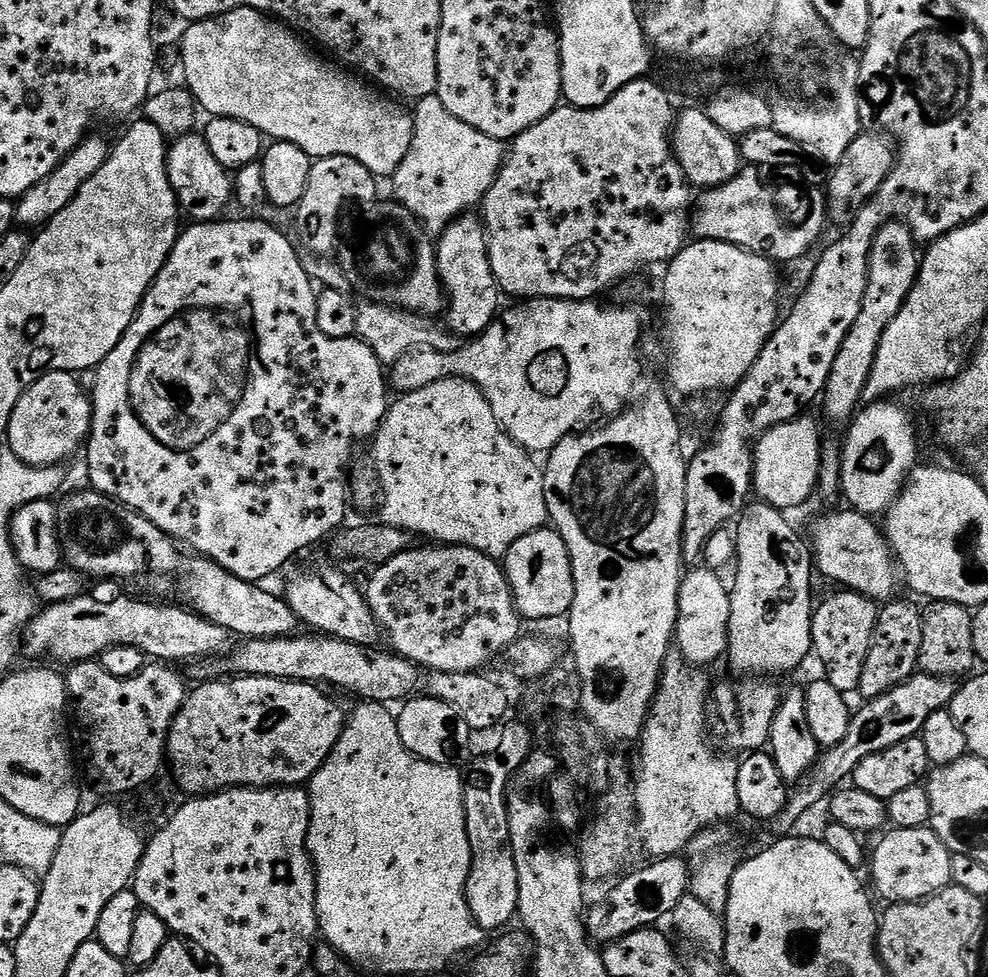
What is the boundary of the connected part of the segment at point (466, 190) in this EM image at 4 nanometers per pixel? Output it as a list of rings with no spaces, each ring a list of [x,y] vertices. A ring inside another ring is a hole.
[[[439,95],[415,101],[412,112],[412,141],[406,158],[390,177],[395,199],[424,225],[429,233],[439,234],[457,216],[463,216],[481,203],[494,186],[500,167],[504,165],[506,144],[495,140],[474,126],[466,126],[446,106]]]

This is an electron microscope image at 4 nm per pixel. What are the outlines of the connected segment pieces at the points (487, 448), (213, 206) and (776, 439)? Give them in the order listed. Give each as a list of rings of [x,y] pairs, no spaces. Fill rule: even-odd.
[[[445,378],[434,382],[430,386],[422,386],[422,390],[414,390],[413,392],[405,392],[399,398],[393,399],[388,405],[388,413],[384,416],[384,421],[380,424],[379,430],[376,431],[374,439],[371,441],[370,449],[372,448],[372,460],[371,463],[374,465],[374,471],[376,479],[378,481],[379,491],[382,493],[382,504],[384,500],[384,520],[383,523],[389,528],[400,528],[403,532],[407,532],[417,538],[423,538],[425,541],[435,542],[440,546],[455,546],[458,548],[473,548],[478,550],[482,554],[491,556],[493,558],[502,558],[510,550],[510,546],[514,546],[514,542],[518,542],[518,538],[522,538],[527,532],[537,532],[539,528],[545,527],[549,523],[548,518],[548,507],[546,506],[546,494],[544,493],[544,469],[538,463],[535,464],[533,457],[529,453],[525,452],[524,449],[519,448],[518,445],[504,433],[504,429],[501,428],[498,418],[494,418],[494,410],[490,406],[490,402],[486,402],[486,398],[482,394],[482,390],[478,390],[478,386],[474,386],[469,380],[462,380],[459,378]]]
[[[185,134],[177,136],[168,145],[168,177],[170,178],[170,186],[176,195],[176,203],[179,204],[181,213],[185,217],[189,216],[192,222],[216,222],[225,215],[224,207],[233,203],[232,186],[233,177],[230,175],[229,169],[222,166],[222,162],[218,162],[218,158],[214,158],[214,154],[210,154],[210,146],[206,146],[203,135]]]
[[[808,415],[772,427],[753,447],[753,491],[759,501],[783,512],[791,512],[815,493],[824,438],[819,424]]]

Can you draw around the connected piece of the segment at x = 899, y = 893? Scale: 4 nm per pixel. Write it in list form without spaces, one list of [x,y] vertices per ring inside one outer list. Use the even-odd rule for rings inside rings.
[[[931,827],[914,830],[892,828],[885,831],[880,838],[876,849],[873,852],[871,849],[870,852],[871,887],[874,892],[876,887],[877,897],[880,895],[882,899],[888,900],[884,902],[889,905],[914,904],[917,900],[927,900],[952,884],[950,858],[953,852],[940,841],[938,834],[933,832]]]

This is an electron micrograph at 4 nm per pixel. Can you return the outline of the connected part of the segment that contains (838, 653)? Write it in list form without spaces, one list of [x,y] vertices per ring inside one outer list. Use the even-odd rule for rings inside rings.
[[[836,590],[833,596],[828,596],[824,601],[815,605],[812,614],[812,646],[814,649],[815,659],[820,659],[820,664],[824,667],[823,675],[834,686],[834,690],[845,694],[852,694],[860,687],[862,678],[862,666],[868,657],[868,651],[872,645],[872,635],[876,619],[880,613],[877,601],[866,598],[857,592],[847,590]]]

